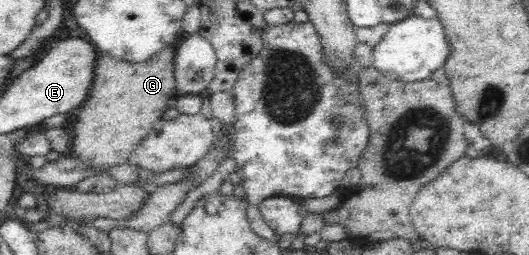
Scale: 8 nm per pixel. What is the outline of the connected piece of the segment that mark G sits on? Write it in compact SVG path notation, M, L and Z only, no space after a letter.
M178 43L172 44L140 63L100 53L88 97L72 114L74 125L66 155L96 168L127 163L132 150L151 132L177 97L173 74L177 46Z

